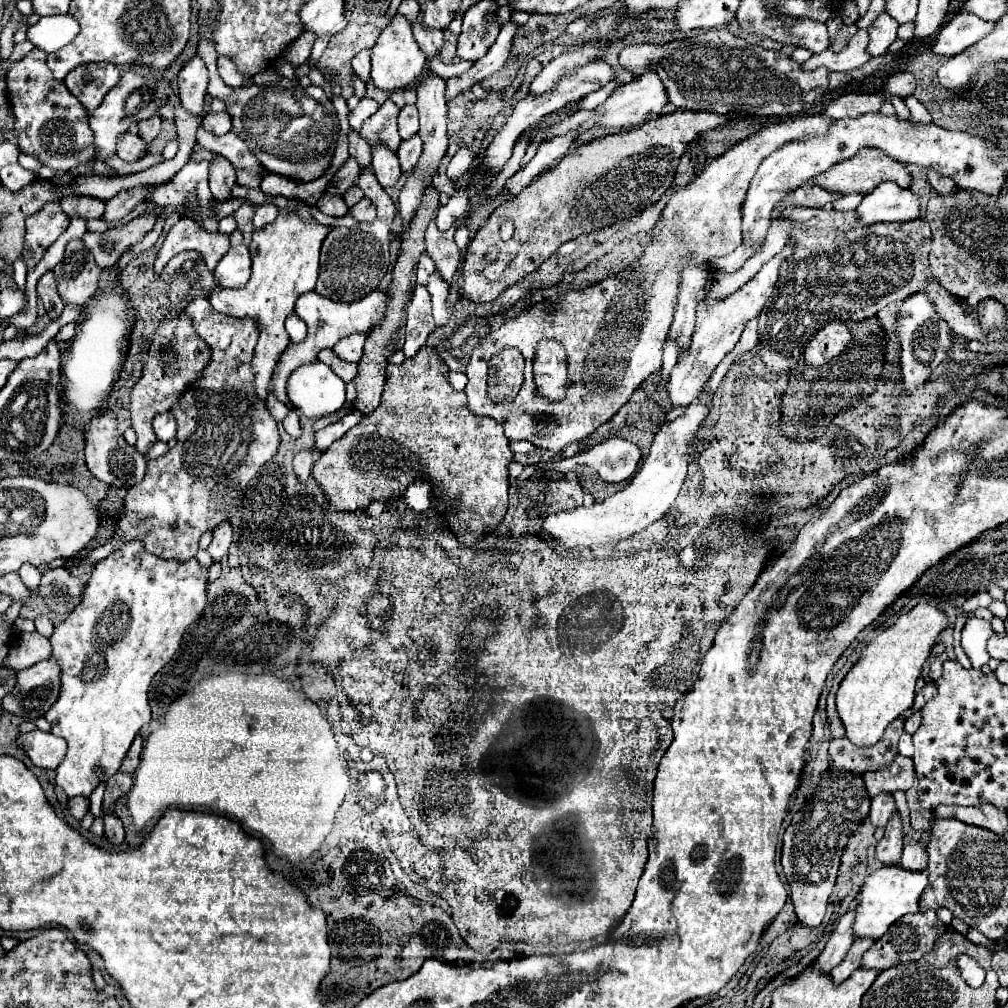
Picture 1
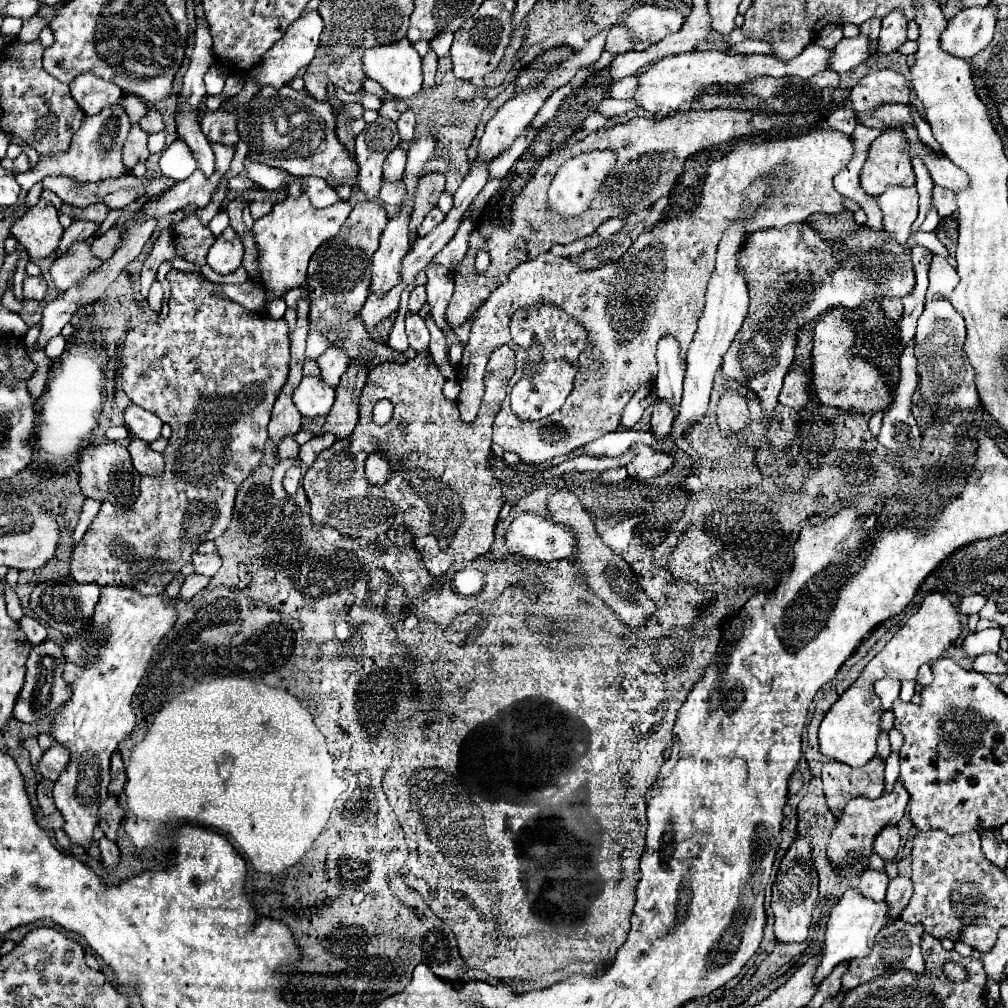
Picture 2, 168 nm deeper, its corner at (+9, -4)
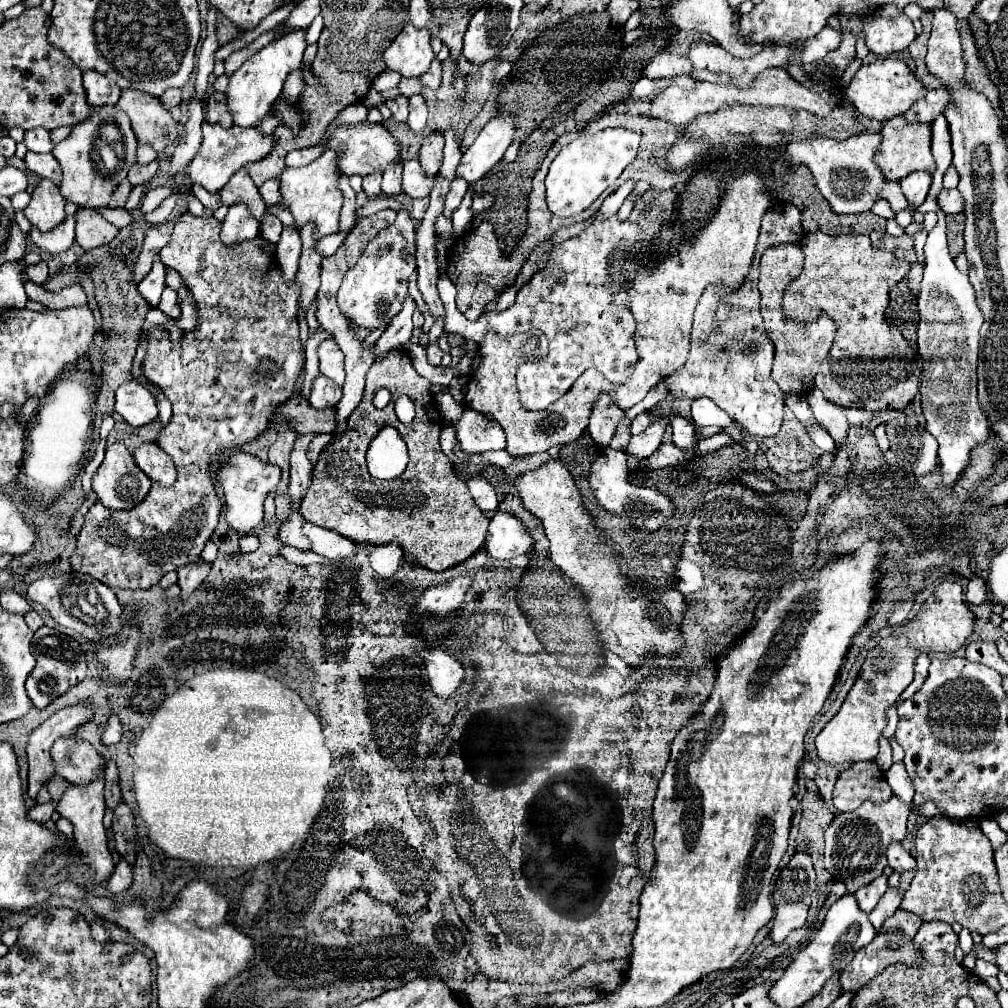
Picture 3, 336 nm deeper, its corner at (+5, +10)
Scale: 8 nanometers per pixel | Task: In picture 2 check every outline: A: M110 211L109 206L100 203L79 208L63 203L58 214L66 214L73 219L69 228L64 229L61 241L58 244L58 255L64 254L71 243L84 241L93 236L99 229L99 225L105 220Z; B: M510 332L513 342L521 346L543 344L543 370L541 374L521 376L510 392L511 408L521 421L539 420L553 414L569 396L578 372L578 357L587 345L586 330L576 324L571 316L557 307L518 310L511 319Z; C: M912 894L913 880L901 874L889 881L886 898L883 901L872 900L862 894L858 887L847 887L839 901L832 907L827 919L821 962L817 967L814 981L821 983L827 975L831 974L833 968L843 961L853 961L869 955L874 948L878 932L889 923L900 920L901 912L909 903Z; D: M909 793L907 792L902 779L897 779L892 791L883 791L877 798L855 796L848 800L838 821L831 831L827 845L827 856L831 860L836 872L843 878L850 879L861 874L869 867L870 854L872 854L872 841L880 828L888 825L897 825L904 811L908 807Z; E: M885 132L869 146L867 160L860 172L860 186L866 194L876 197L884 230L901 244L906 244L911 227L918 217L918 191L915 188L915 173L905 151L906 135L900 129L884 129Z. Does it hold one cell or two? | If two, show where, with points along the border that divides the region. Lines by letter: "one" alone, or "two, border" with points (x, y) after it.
A: two, border (73, 220), (89, 219), (100, 224)
B: one
C: two, border (885, 899), (884, 901), (891, 909), (890, 914), (893, 917), (899, 917)
D: one
E: two, border (914, 185), (889, 185), (876, 197)

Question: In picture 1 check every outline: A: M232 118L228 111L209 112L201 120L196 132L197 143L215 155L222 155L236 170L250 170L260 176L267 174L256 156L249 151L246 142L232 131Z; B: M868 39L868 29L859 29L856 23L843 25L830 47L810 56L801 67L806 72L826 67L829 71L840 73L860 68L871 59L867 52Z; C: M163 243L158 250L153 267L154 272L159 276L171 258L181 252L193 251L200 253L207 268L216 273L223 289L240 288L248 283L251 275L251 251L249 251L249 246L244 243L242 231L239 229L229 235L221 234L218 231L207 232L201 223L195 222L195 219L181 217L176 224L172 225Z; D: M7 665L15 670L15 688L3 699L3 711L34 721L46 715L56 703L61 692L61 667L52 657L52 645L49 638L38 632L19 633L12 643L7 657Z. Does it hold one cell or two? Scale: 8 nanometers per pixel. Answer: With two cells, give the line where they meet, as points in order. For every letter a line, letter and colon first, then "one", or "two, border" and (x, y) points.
A: two, border (200, 127), (216, 135), (231, 131)
B: two, border (859, 29), (839, 51), (837, 52), (829, 48)
C: two, border (229, 235), (229, 247), (217, 261), (214, 270)
D: two, border (51, 657), (33, 663), (15, 671)

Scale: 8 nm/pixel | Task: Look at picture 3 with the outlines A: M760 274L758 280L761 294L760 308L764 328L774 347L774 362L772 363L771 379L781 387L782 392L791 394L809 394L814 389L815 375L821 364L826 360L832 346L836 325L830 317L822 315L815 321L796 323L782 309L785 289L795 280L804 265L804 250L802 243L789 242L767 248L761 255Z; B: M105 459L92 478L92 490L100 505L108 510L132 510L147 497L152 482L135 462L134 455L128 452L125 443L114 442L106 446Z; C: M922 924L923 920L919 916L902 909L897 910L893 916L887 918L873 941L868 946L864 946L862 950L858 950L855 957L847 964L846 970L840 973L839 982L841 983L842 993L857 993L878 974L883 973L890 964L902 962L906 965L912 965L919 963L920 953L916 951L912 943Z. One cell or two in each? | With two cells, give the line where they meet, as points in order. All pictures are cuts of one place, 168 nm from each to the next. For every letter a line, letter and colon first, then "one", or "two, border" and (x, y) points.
A: one
B: one
C: one

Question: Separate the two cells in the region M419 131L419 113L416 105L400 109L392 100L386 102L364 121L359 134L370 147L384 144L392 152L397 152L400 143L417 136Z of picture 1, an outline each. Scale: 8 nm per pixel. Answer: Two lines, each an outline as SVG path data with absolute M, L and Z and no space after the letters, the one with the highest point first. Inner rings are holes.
M387 99L386 102L364 121L359 134L368 142L370 147L375 144L384 144L392 152L397 152L400 143L403 143L397 128L397 119L400 108Z
M416 105L404 106L399 112L397 119L397 128L402 137L402 141L409 140L418 135L419 131L419 113Z

